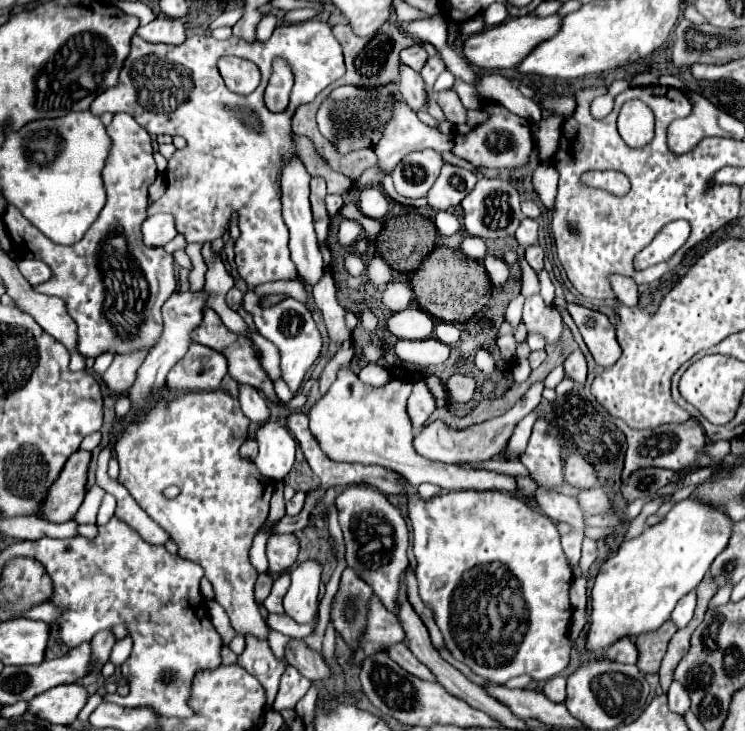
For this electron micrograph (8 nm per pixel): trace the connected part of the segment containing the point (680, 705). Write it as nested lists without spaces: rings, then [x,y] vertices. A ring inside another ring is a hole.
[[[679,681],[671,683],[667,697],[669,697],[669,709],[677,711],[679,715],[685,715],[685,711],[689,711],[689,695]]]

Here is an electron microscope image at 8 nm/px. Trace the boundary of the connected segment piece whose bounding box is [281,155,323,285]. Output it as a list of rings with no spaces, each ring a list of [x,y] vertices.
[[[295,155],[289,157],[289,161],[285,163],[281,171],[281,203],[283,203],[283,219],[291,233],[291,241],[289,241],[291,259],[297,265],[299,275],[307,281],[307,285],[315,285],[323,275],[323,261],[321,261],[321,251],[317,245],[315,229],[313,229],[313,219],[311,219],[309,181],[311,181],[311,175],[305,171],[303,163]]]

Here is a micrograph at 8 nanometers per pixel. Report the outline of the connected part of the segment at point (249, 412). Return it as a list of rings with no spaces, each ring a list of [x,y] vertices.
[[[241,385],[239,389],[239,403],[241,403],[241,409],[243,413],[257,425],[263,425],[269,421],[271,417],[271,411],[269,411],[269,405],[267,401],[259,395],[259,391],[255,387],[249,387],[249,385]]]

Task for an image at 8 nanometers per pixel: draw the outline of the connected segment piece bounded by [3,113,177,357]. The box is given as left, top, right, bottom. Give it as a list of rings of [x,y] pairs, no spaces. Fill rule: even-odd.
[[[117,113],[113,117],[113,121],[107,125],[107,135],[111,139],[111,149],[109,149],[109,155],[101,173],[105,191],[107,191],[107,203],[79,243],[57,245],[49,241],[35,225],[31,225],[21,213],[17,213],[13,205],[9,205],[3,215],[3,223],[11,235],[15,253],[19,257],[27,257],[27,253],[31,253],[31,257],[41,259],[43,263],[51,267],[53,271],[51,279],[45,281],[43,285],[37,285],[35,289],[43,295],[61,297],[67,303],[67,311],[79,327],[77,349],[83,357],[97,357],[105,351],[127,353],[133,349],[151,349],[157,343],[163,329],[161,307],[177,289],[173,255],[165,253],[163,249],[149,249],[141,237],[141,221],[145,221],[147,217],[147,201],[149,201],[147,189],[157,175],[151,137],[127,113]]]

